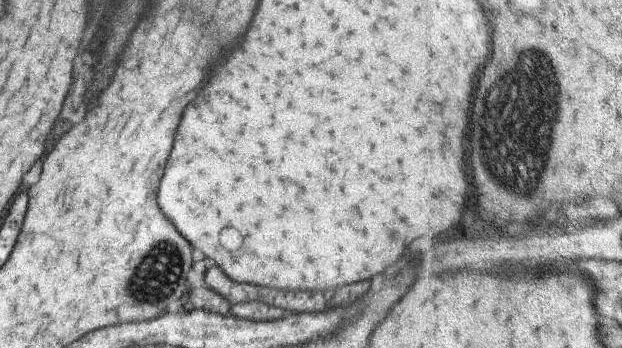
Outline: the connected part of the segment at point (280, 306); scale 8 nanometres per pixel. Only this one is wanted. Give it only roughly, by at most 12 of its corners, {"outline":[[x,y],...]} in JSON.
{"outline":[[217,265],[203,284],[232,316],[269,321],[351,304],[369,281],[323,291],[281,291],[229,279]]}

